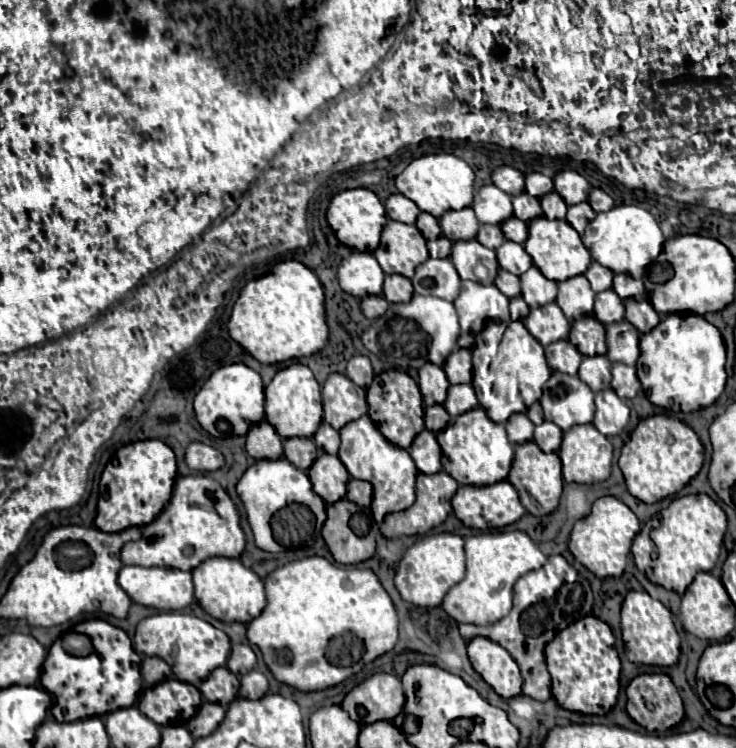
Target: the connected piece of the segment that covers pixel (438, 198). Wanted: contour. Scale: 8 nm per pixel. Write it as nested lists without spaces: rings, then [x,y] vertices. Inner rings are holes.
[[[427,154],[413,160],[397,178],[397,190],[413,200],[419,210],[441,218],[447,210],[461,210],[473,202],[473,180],[475,174],[469,164],[453,154]]]

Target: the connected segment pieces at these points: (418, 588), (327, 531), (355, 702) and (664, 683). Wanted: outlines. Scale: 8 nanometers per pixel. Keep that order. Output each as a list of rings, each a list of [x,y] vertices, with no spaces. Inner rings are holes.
[[[441,532],[441,534],[423,536],[411,548],[407,548],[397,568],[395,586],[405,602],[429,608],[429,606],[439,606],[447,590],[455,586],[463,576],[465,576],[463,538],[457,534]]]
[[[339,500],[327,508],[329,520],[325,520],[321,534],[339,564],[361,564],[375,552],[375,534],[369,532],[365,536],[357,536],[349,526],[349,520],[357,510],[359,506],[349,500]]]
[[[373,674],[343,698],[343,710],[359,724],[393,720],[405,704],[401,678],[393,674]]]
[[[641,674],[627,686],[627,712],[629,716],[649,732],[665,732],[683,720],[681,696],[667,674]],[[631,692],[631,696],[629,696]]]

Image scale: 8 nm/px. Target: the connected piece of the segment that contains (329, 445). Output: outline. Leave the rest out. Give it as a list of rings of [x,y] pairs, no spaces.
[[[321,424],[317,428],[317,432],[313,434],[313,442],[317,444],[317,448],[321,452],[327,452],[327,454],[337,454],[337,448],[339,448],[339,432],[333,430],[329,424]]]

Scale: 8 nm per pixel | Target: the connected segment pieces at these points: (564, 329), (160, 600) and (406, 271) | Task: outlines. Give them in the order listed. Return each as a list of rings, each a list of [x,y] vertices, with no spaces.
[[[555,302],[531,310],[523,324],[531,332],[531,336],[541,342],[541,346],[549,346],[569,336],[569,320],[561,312],[561,308],[557,308]]]
[[[123,566],[119,572],[119,584],[127,596],[143,606],[157,610],[183,610],[193,602],[191,572],[175,568],[145,568],[145,566]]]
[[[389,220],[381,234],[381,244],[373,252],[385,274],[401,274],[413,278],[415,268],[429,258],[427,240],[417,226]]]

